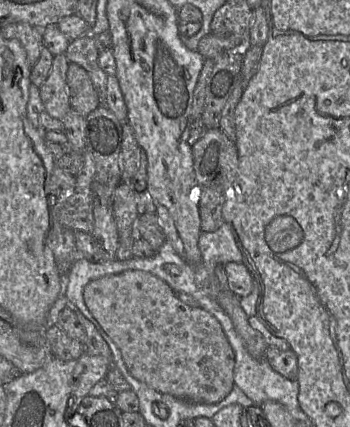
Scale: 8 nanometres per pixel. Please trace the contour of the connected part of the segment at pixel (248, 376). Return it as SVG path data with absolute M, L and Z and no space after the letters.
M227 315L227 321L228 321L228 329L230 329L230 338L228 337L228 334L226 333L226 330L223 326L223 324L221 323L221 321L219 321L219 323L221 324L223 331L230 343L230 346L233 349L234 355L235 355L235 364L234 364L234 373L233 373L233 381L234 384L254 403L254 405L256 406L261 406L264 402L267 401L273 401L276 403L279 403L281 405L283 405L286 409L288 409L289 411L292 410L297 410L299 409L299 403L298 403L298 393L299 393L299 385L297 380L289 380L284 378L283 376L281 376L280 374L278 374L277 372L275 372L271 366L269 365L269 363L263 358L263 359L255 359L253 358L247 351L247 349L245 348L241 338L238 336L238 334L236 333L232 321L229 318L229 316Z

